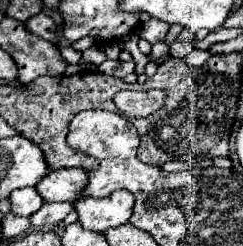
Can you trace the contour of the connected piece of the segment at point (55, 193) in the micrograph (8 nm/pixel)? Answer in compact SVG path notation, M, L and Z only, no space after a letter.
M56 169L56 171L48 171L46 177L38 181L36 189L44 199L44 203L52 203L52 201L74 203L74 199L78 199L78 193L84 189L84 185L86 185L86 171Z

